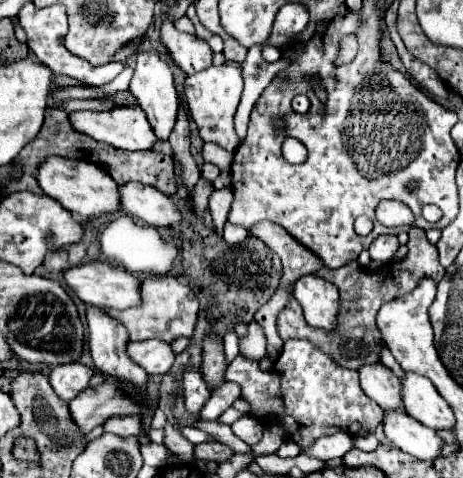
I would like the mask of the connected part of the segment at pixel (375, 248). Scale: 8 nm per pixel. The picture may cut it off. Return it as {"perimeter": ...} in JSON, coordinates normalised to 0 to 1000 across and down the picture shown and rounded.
{"perimeter":[[[821,494],[816,502],[808,502],[795,519],[799,540],[816,544],[816,548],[842,548],[842,540],[851,536],[860,519],[860,498],[855,494]]]}

